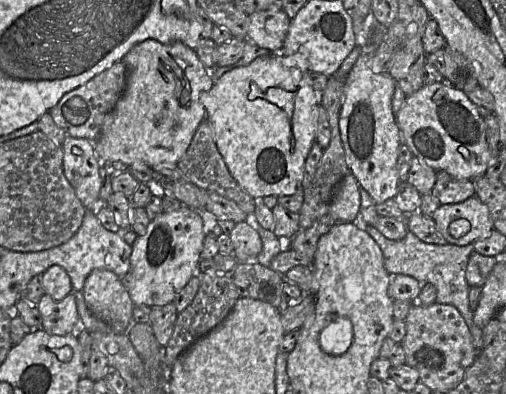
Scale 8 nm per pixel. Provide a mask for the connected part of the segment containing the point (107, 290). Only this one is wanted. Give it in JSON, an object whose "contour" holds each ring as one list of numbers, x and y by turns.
{"contour":[[93,270,81,290,89,310,114,332,127,333,134,303,121,279,112,271]]}

